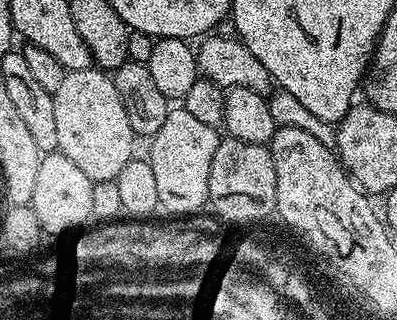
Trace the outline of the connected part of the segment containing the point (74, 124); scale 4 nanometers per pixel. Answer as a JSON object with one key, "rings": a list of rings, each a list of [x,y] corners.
{"rings":[[[96,66],[66,72],[59,90],[52,93],[59,137],[57,151],[71,158],[71,162],[75,162],[75,166],[79,166],[79,170],[83,170],[83,174],[95,182],[116,180],[119,170],[134,159],[135,137],[131,122],[127,122],[127,110],[123,110],[119,90],[115,90],[112,75]]]}

